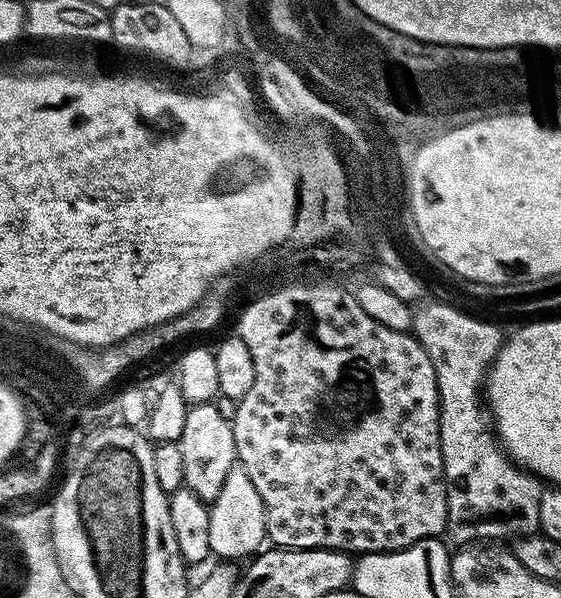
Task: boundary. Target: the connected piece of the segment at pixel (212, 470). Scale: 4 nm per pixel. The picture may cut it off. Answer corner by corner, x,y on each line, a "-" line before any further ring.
209,402
189,407
181,438
177,442
183,453
185,487
207,504
213,503
219,495
225,477
237,461
234,427
215,406
215,403

